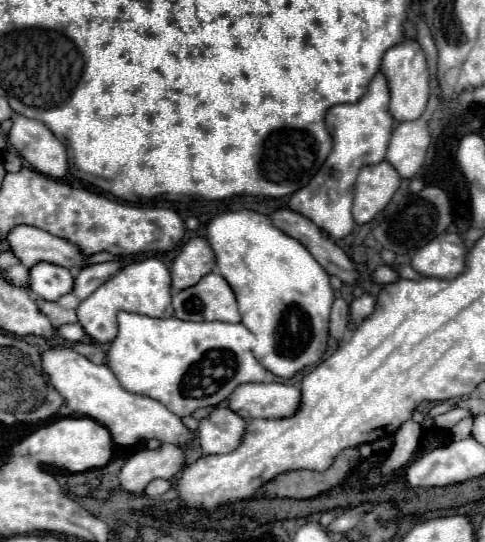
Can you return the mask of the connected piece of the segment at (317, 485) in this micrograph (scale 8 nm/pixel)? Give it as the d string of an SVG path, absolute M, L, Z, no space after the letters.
M349 447L337 455L335 463L327 471L309 471L309 469L287 471L279 475L275 481L267 483L263 487L263 493L271 497L277 495L277 497L291 497L291 499L317 497L319 493L337 487L345 479L345 475L357 465L357 461L359 461L359 449Z

